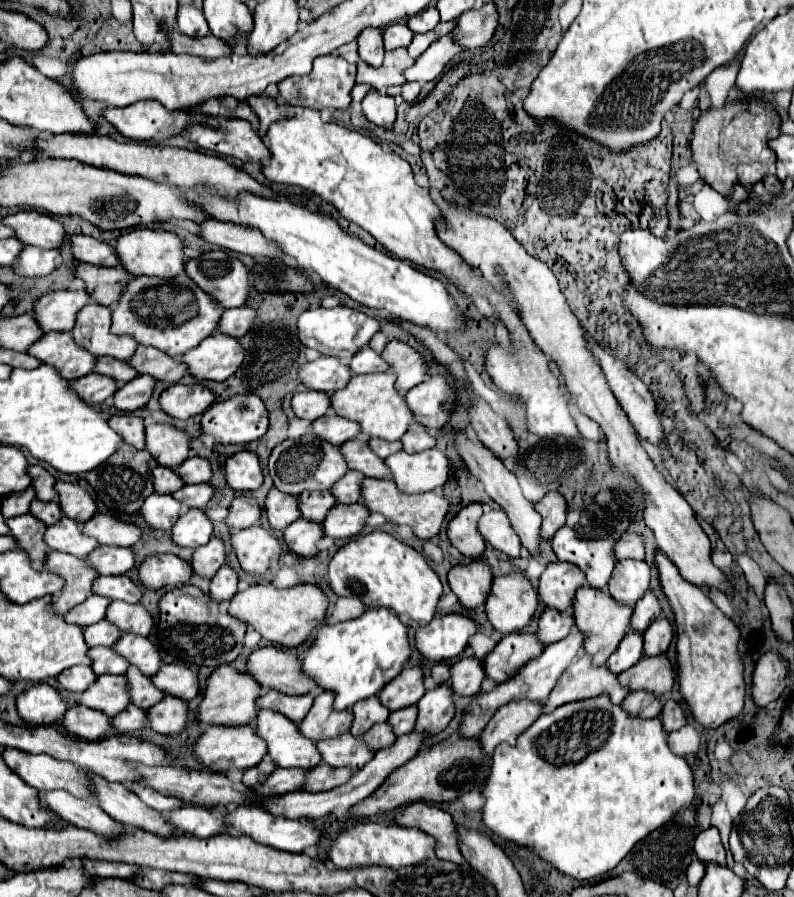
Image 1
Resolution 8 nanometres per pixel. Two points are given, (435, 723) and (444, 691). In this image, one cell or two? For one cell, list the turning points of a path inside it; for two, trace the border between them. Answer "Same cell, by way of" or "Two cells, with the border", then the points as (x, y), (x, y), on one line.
Same cell, by way of (436, 707)

